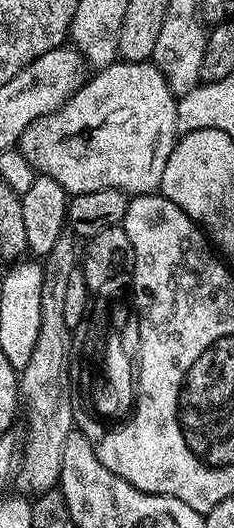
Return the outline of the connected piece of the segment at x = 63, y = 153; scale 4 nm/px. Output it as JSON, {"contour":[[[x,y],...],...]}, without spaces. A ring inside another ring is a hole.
{"contour":[[[116,61],[108,67],[98,68],[92,75],[95,76],[92,79],[90,76],[60,111],[33,121],[33,125],[25,129],[17,144],[18,150],[23,152],[38,174],[53,177],[57,185],[65,188],[68,196],[110,187],[125,191],[131,197],[158,192],[161,173],[165,173],[165,161],[169,161],[169,153],[173,153],[180,134],[176,95],[169,89],[163,74],[150,61]]]}

